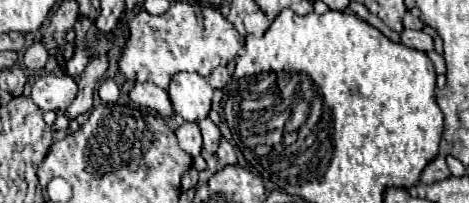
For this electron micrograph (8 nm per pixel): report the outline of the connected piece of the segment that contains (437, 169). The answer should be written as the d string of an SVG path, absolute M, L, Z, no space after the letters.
M437 156L437 158L435 158L433 162L429 162L427 168L423 170L421 182L423 182L423 184L433 184L435 180L443 180L443 178L447 178L447 176L451 176L451 172L449 172L449 168L447 168L447 164L445 164L445 158L443 158L443 156Z

